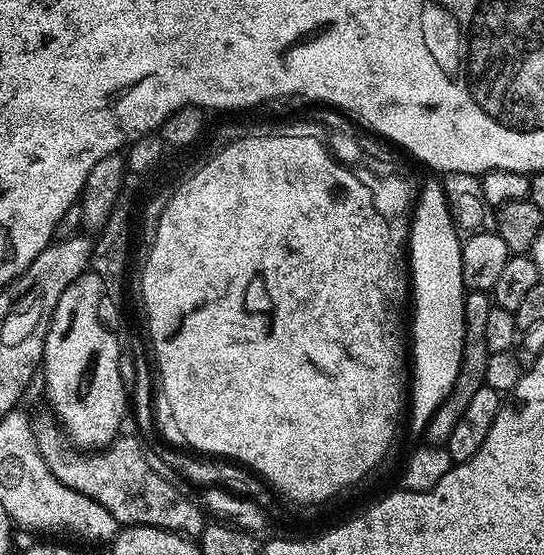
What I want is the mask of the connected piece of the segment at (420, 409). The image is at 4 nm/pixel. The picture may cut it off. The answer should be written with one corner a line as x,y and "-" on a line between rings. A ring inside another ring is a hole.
436,178
427,180
420,188
419,198
413,210
411,235
408,240
409,272
411,295
415,299
413,315
413,381
411,383
411,425
409,433
421,437
431,421
437,407
452,391
453,383
459,374
460,359
463,354
464,339
464,296
463,276
461,275
461,237
452,222
445,199
442,182

